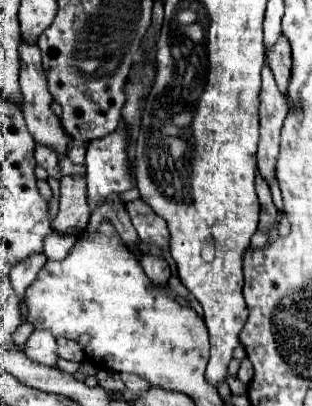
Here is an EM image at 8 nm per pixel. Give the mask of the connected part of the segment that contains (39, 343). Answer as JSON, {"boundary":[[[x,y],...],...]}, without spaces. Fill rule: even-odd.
{"boundary":[[[34,331],[30,335],[30,339],[28,339],[28,343],[26,343],[24,353],[32,361],[56,367],[56,361],[58,361],[56,349],[58,349],[58,345],[56,345],[56,339],[54,339],[54,335],[50,331]]]}

